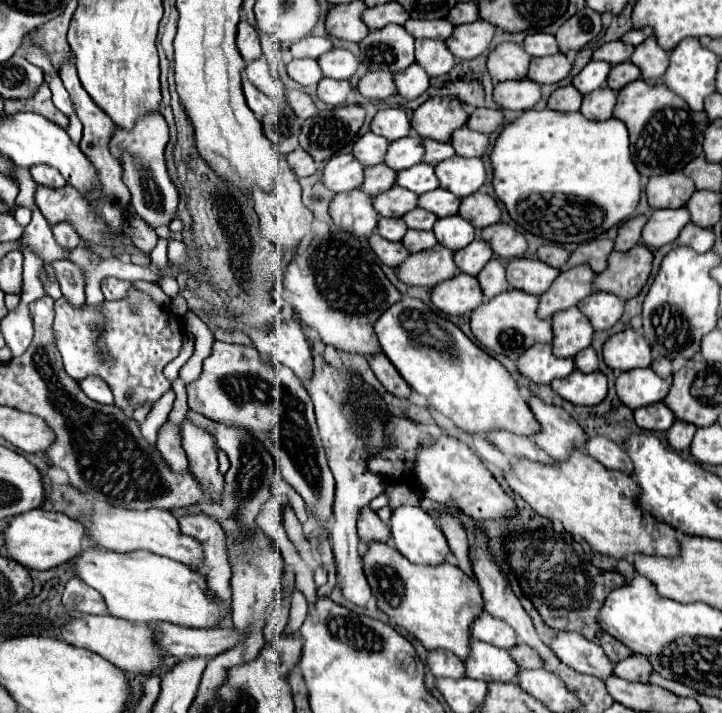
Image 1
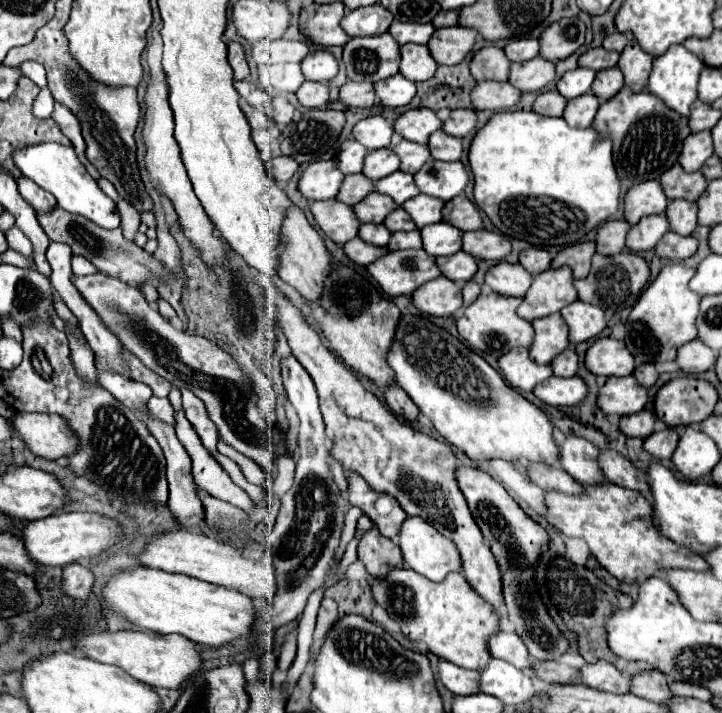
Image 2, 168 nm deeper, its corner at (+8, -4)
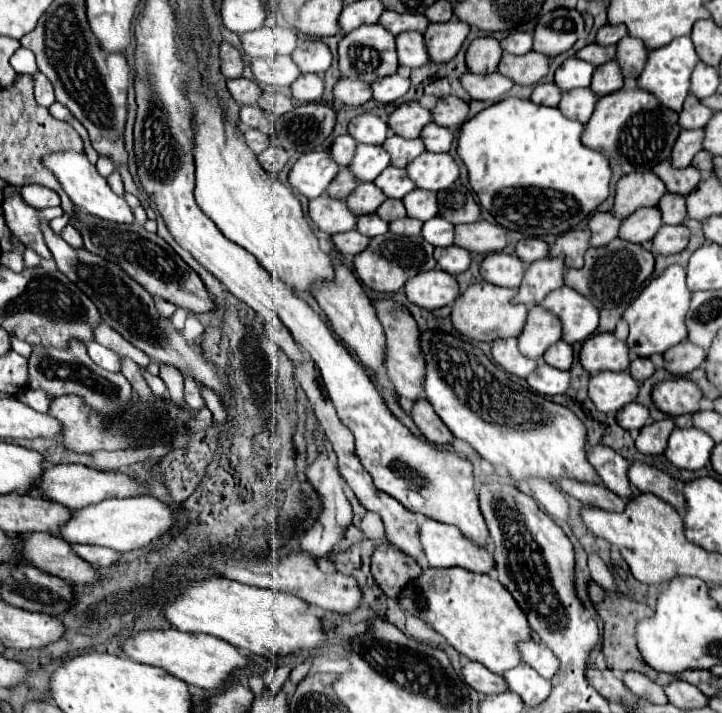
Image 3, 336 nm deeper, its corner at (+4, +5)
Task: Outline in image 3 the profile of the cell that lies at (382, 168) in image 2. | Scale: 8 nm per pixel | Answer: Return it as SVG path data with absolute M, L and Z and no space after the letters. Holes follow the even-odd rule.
M358 145L348 169L358 181L374 181L390 165L390 155L380 145Z

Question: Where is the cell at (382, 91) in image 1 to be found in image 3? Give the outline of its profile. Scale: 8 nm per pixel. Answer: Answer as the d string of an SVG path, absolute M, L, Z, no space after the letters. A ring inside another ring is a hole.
M340 79L334 85L334 99L344 105L364 105L372 99L372 89L368 83L358 79Z

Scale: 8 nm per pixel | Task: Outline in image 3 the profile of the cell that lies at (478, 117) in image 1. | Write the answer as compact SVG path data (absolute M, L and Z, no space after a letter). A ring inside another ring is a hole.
M440 97L432 109L432 119L440 127L458 129L468 119L468 103L458 97Z

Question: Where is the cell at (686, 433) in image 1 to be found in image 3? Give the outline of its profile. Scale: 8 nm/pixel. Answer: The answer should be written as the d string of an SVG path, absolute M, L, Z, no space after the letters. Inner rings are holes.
M662 419L642 427L636 437L636 449L644 455L662 455L672 429L674 429L672 419Z

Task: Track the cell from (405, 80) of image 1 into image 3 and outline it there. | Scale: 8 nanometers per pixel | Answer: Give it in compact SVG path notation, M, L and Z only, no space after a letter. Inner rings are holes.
M394 73L388 77L376 79L372 83L372 93L374 93L372 99L378 103L392 103L392 101L400 99L408 89L410 89L410 79Z

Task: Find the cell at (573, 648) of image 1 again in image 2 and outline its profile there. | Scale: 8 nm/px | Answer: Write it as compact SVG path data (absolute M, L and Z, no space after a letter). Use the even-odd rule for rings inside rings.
M598 660L594 664L586 664L580 668L580 680L582 684L602 690L602 692L612 692L612 694L626 694L628 692L628 676L618 672L610 662Z

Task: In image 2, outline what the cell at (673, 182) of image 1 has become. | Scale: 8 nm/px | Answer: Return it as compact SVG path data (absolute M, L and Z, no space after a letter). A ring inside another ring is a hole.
M648 180L644 184L632 186L626 192L624 202L624 218L630 224L638 224L638 220L648 214L664 214L668 206L668 198L664 196L664 190L660 188L658 180Z

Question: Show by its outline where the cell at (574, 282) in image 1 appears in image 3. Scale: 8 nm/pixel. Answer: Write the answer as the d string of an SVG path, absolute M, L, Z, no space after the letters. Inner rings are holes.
M546 257L530 263L524 271L514 303L534 305L542 301L550 291L564 285L564 257Z

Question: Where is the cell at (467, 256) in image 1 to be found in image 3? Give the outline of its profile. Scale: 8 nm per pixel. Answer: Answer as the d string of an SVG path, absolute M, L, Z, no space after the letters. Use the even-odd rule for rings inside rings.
M450 245L450 247L436 247L434 249L434 259L440 269L444 269L450 275L458 275L470 267L470 253Z

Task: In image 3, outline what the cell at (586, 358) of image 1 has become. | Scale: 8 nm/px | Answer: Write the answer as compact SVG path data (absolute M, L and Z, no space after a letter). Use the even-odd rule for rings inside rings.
M558 341L552 347L548 347L548 351L544 353L544 361L548 361L548 365L560 371L568 371L572 365L572 347L564 341Z

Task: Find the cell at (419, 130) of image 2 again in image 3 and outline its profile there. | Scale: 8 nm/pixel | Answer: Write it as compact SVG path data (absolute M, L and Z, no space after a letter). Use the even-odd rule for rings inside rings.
M410 101L396 107L396 111L388 119L388 127L404 139L416 139L422 127L428 125L430 121L432 121L432 113L420 107L416 101Z

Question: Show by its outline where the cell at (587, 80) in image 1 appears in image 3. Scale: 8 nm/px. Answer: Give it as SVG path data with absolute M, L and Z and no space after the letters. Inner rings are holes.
M570 57L554 73L554 83L562 91L570 91L576 87L590 87L592 73L594 73L594 65L580 61L578 57Z

